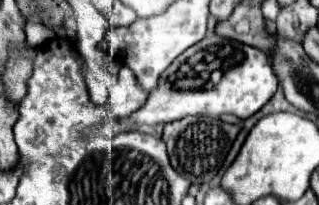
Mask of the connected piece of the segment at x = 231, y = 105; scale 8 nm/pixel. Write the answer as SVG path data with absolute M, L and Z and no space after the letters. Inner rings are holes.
M220 35L214 37L206 37L204 41L192 45L186 53L182 53L158 79L158 85L150 91L148 101L134 111L128 117L122 117L118 121L118 131L130 131L132 127L140 127L140 125L158 125L158 123L172 123L178 119L184 119L188 115L212 115L212 117L220 117L224 113L236 115L240 119L248 119L250 115L254 115L256 111L260 111L276 93L278 87L278 79L270 67L270 61L266 57L264 51L232 41L232 39L224 39ZM190 55L202 55L216 59L216 69L212 73L218 73L220 79L212 85L210 81L204 81L204 85L200 85L198 89L176 89L176 73L198 73L194 71L194 65L184 63Z

